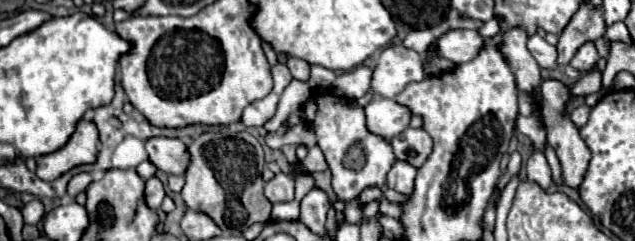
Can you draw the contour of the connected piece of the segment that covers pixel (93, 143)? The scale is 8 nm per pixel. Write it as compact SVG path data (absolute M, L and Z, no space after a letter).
M79 120L77 130L63 148L37 158L37 176L51 182L75 166L93 164L97 160L97 142L99 132L95 124Z

